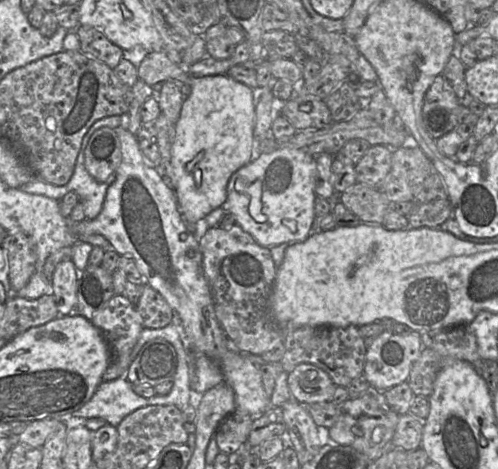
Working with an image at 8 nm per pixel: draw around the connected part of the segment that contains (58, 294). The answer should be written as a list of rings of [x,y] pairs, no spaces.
[[[63,260],[55,268],[52,279],[52,296],[60,315],[67,315],[77,304],[79,271],[72,260]]]

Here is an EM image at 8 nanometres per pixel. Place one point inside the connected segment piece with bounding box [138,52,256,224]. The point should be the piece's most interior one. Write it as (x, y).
(214, 135)

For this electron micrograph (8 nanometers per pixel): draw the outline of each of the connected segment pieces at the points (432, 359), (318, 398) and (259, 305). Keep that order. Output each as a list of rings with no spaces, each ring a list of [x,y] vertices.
[[[470,324],[458,325],[427,334],[432,334],[431,345],[422,348],[421,354],[415,361],[408,379],[408,383],[415,396],[430,398],[434,389],[434,382],[440,369],[444,366],[445,361],[465,360],[473,365],[481,374],[482,359],[478,353],[476,336]]]
[[[302,363],[288,373],[288,387],[291,397],[306,407],[332,401],[336,385],[319,367]]]
[[[238,224],[229,229],[208,228],[199,241],[202,266],[214,302],[216,318],[232,347],[245,355],[260,356],[284,338],[285,325],[270,314],[269,297],[275,266],[269,248],[260,246]]]

